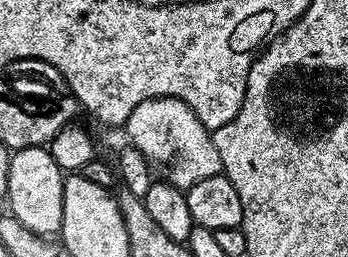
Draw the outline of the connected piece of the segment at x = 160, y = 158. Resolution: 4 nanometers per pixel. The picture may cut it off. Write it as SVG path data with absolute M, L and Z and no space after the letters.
M170 96L139 102L131 110L131 118L123 125L129 135L128 143L149 159L154 169L165 171L164 179L182 190L203 182L203 178L222 175L219 150L215 150L210 129L195 118L195 114L181 100Z

